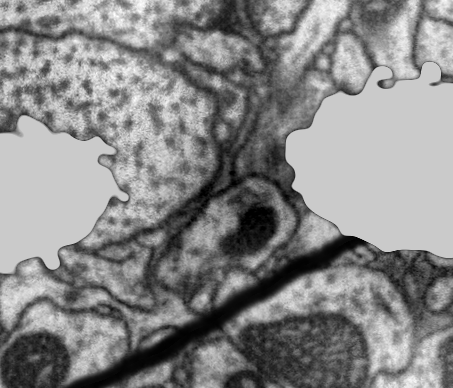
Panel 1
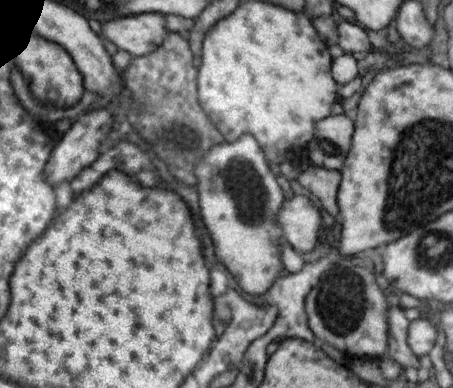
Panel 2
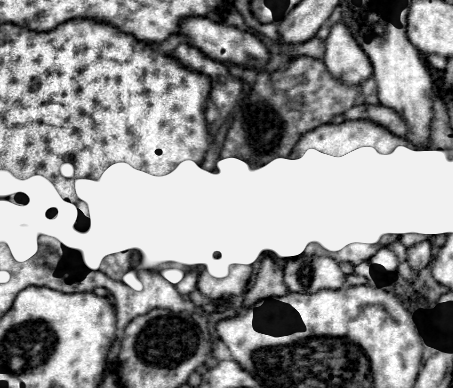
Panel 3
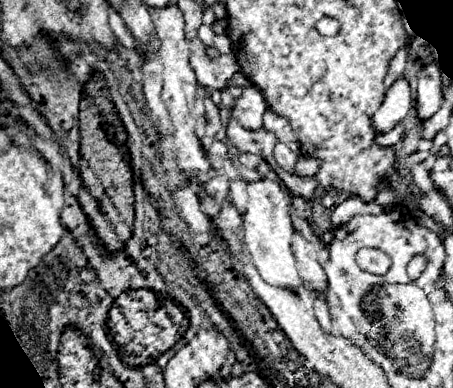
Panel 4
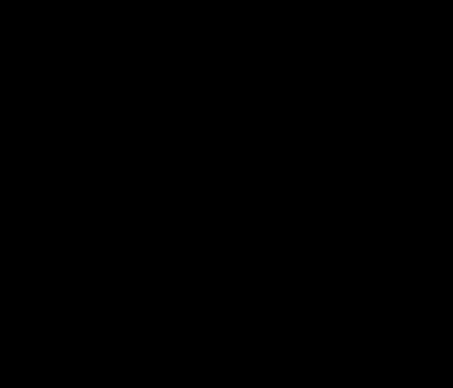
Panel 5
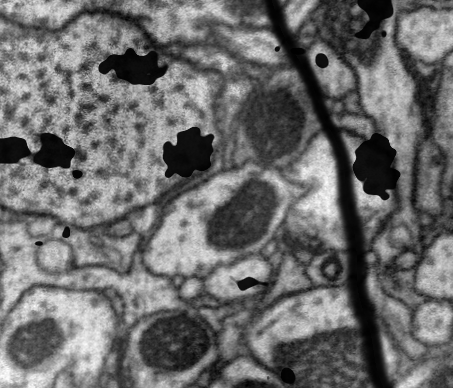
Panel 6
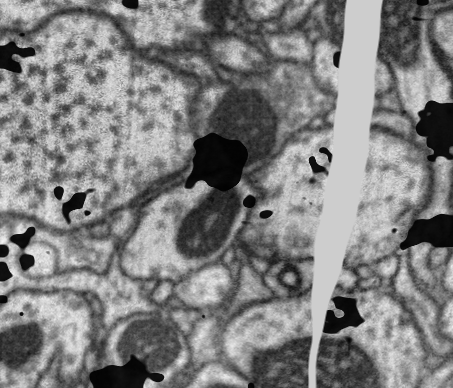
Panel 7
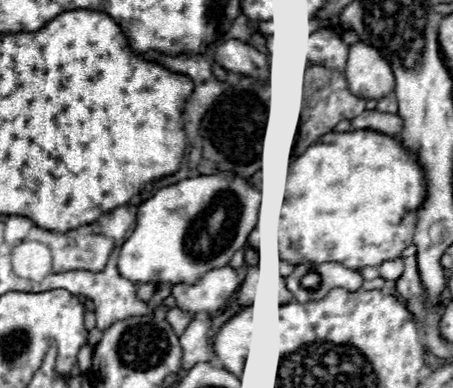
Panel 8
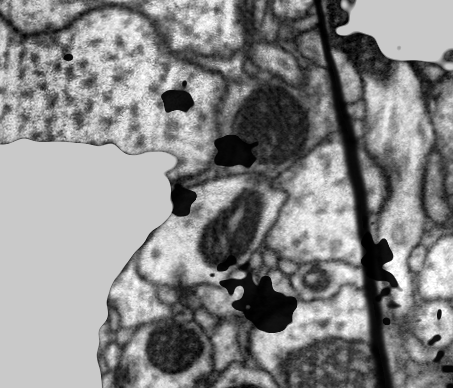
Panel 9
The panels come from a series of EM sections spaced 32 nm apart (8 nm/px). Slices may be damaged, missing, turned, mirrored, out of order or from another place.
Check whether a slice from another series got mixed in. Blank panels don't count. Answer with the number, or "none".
4

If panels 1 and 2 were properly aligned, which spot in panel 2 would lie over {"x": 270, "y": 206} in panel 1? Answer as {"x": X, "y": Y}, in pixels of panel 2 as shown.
{"x": 227, "y": 159}

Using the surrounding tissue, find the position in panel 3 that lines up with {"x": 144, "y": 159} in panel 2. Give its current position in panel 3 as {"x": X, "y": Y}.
{"x": 230, "y": 104}

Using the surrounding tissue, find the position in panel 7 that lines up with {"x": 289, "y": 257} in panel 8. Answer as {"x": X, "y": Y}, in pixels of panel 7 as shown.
{"x": 263, "y": 256}

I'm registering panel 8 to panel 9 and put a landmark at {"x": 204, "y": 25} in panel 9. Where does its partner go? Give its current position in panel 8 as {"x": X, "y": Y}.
{"x": 169, "y": 27}

